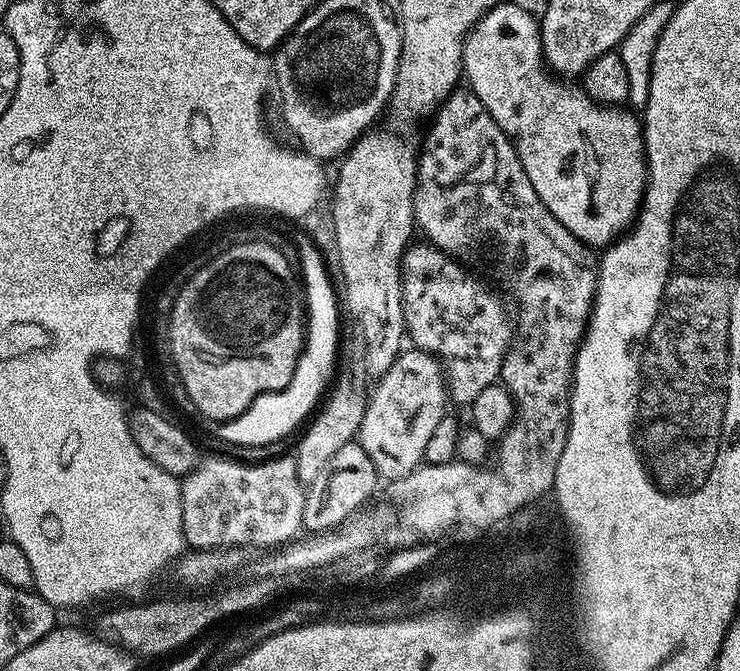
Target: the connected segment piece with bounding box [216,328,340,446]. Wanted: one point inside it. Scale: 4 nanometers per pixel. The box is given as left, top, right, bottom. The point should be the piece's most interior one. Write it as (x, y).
(271, 417)

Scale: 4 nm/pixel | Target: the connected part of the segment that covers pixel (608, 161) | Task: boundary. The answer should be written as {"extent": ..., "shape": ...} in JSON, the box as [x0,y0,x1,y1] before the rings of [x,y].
{"extent":[462,2,648,246],"shape":[[[502,2],[489,10],[470,29],[468,37],[464,39],[462,76],[467,87],[481,100],[482,105],[486,106],[486,110],[494,118],[494,122],[515,144],[516,153],[522,162],[522,170],[526,170],[526,178],[530,178],[530,186],[534,186],[534,194],[538,194],[538,198],[542,198],[546,210],[550,210],[550,214],[554,214],[554,218],[558,218],[558,222],[562,222],[562,226],[566,226],[566,230],[570,230],[570,234],[574,234],[582,243],[589,246],[595,246],[595,244],[607,246],[631,229],[636,222],[636,217],[640,214],[640,207],[644,203],[645,189],[648,187],[648,160],[644,156],[644,129],[641,121],[637,117],[635,120],[631,116],[631,114],[633,115],[631,111],[628,111],[629,113],[623,112],[625,110],[623,107],[599,104],[597,100],[592,100],[585,94],[583,87],[571,88],[568,85],[571,83],[550,74],[544,63],[544,50],[540,46],[540,25],[535,15],[532,17],[520,4],[508,4],[508,2]]]}

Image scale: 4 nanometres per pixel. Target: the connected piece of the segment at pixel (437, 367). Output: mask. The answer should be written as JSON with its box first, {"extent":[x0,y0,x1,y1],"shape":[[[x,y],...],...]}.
{"extent":[358,346,450,481],"shape":[[[415,346],[409,349],[409,352],[408,349],[401,351],[390,366],[390,370],[386,370],[386,374],[375,381],[376,389],[373,390],[372,397],[370,395],[367,397],[364,405],[365,416],[362,418],[362,426],[358,433],[358,443],[362,446],[362,450],[366,450],[370,462],[374,462],[374,470],[381,481],[401,480],[421,467],[425,459],[426,446],[429,445],[434,430],[450,408],[450,397],[441,361]]]}

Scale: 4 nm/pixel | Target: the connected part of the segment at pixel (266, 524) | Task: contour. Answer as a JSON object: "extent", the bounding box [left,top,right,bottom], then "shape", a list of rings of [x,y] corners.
{"extent":[180,454,306,550],"shape":[[[288,454],[288,456],[280,456],[277,460],[268,460],[265,464],[239,464],[236,460],[223,460],[220,456],[212,456],[209,460],[201,459],[197,463],[194,470],[190,470],[185,476],[180,480],[180,497],[182,498],[182,530],[184,531],[184,542],[189,549],[195,550],[197,548],[247,548],[249,550],[255,550],[255,548],[268,548],[264,550],[274,550],[279,546],[284,546],[289,542],[295,541],[297,537],[301,535],[302,529],[304,528],[304,523],[302,522],[302,510],[304,509],[304,493],[306,491],[305,485],[300,483],[298,478],[298,466],[296,465],[295,455]]]}

